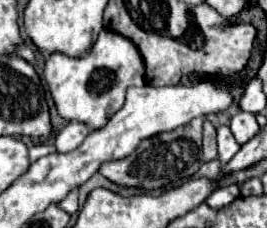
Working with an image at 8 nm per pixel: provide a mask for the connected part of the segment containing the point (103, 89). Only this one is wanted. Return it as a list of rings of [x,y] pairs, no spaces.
[[[103,29],[91,51],[83,57],[51,53],[45,61],[45,81],[57,105],[57,111],[67,121],[85,123],[89,129],[99,129],[125,103],[125,91],[131,85],[143,85],[143,59],[137,47],[123,35]]]

